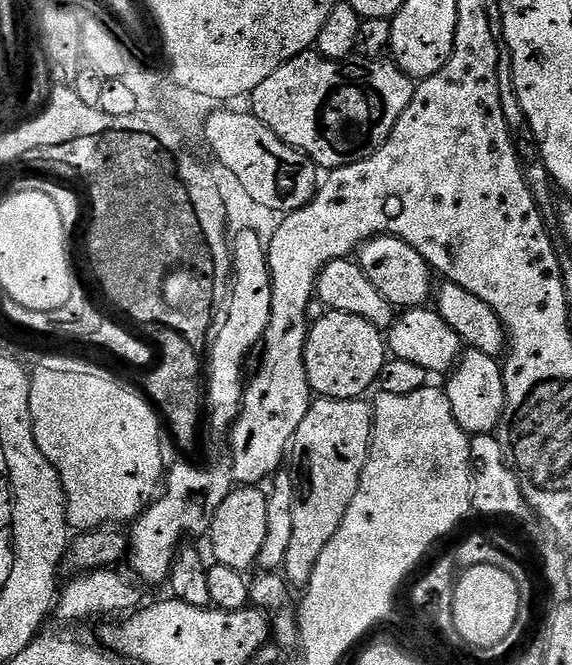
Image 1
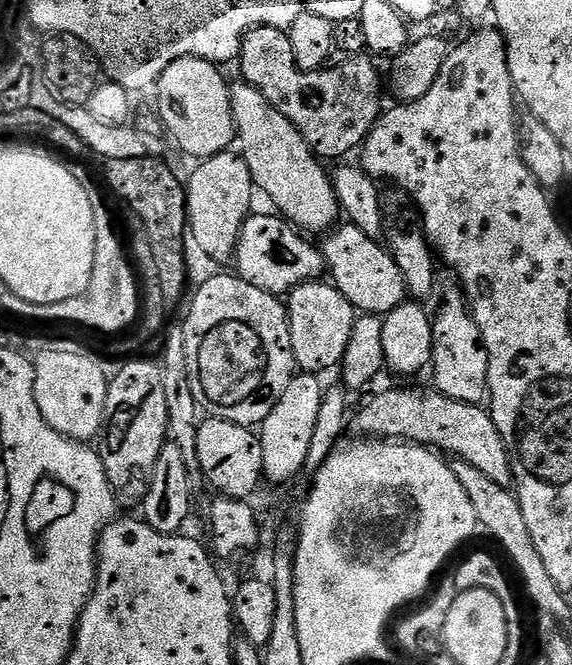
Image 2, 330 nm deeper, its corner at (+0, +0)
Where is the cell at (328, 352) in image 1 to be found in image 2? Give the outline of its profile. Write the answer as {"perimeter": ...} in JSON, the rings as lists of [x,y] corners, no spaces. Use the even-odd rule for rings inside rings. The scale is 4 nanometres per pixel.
{"perimeter":[[[320,280],[299,284],[293,292],[287,293],[286,311],[296,368],[304,374],[325,374],[331,368],[339,369],[343,365],[346,346],[350,342],[350,330],[358,312],[336,289],[336,285]]]}

